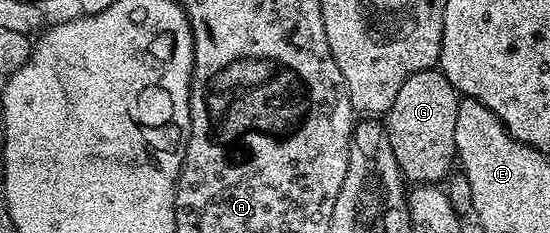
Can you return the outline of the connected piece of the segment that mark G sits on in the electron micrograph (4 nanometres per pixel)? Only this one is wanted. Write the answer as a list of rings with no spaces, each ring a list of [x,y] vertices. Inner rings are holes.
[[[438,69],[413,73],[405,85],[401,85],[397,97],[393,97],[393,105],[387,110],[385,126],[389,145],[393,145],[393,157],[397,157],[397,165],[403,173],[404,180],[415,185],[439,185],[452,174],[456,166],[455,154],[455,126],[457,125],[457,109],[459,108],[460,94]]]

